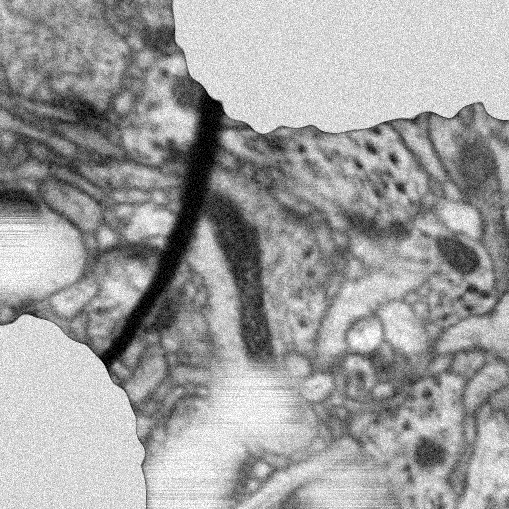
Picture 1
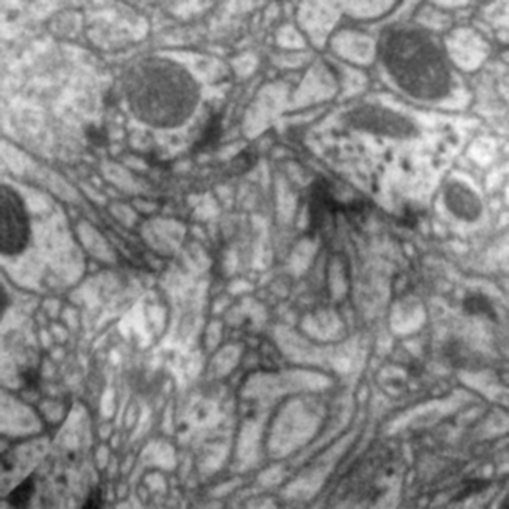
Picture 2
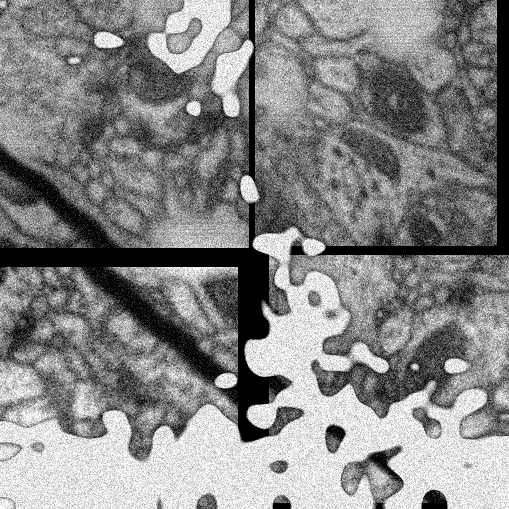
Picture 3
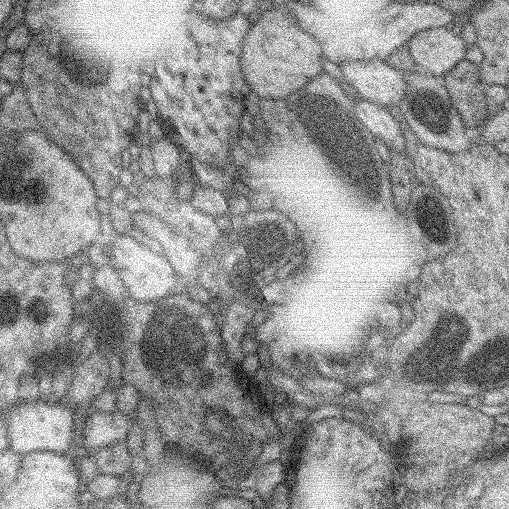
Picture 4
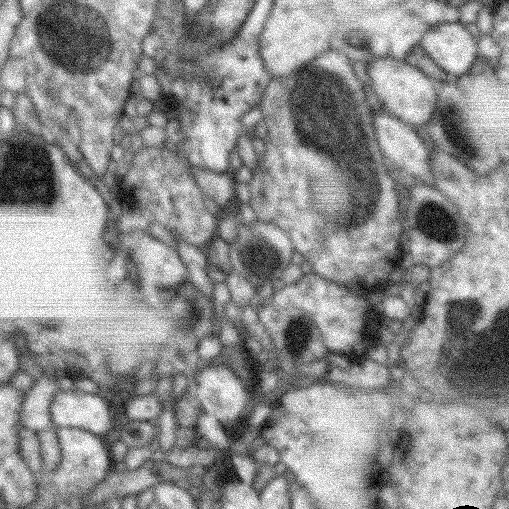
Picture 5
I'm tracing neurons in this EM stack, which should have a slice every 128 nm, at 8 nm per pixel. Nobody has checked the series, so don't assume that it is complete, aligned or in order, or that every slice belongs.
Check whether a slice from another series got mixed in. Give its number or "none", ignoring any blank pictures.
none

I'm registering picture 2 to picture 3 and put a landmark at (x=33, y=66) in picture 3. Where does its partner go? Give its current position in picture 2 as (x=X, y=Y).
(x=47, y=71)

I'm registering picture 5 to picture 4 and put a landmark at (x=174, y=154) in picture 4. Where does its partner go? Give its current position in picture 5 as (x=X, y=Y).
(x=161, y=127)

